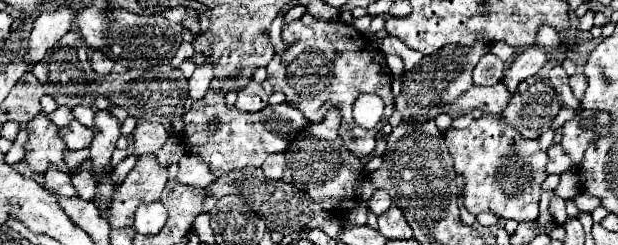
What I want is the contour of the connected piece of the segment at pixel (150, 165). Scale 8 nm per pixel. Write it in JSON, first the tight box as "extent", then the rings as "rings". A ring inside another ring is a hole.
{"extent":[102,155,168,227],"rings":[[[142,155],[134,169],[126,175],[124,183],[116,187],[112,207],[102,213],[112,227],[130,227],[134,223],[134,211],[142,203],[160,199],[160,193],[168,181],[168,171],[158,165],[154,155]]]}

